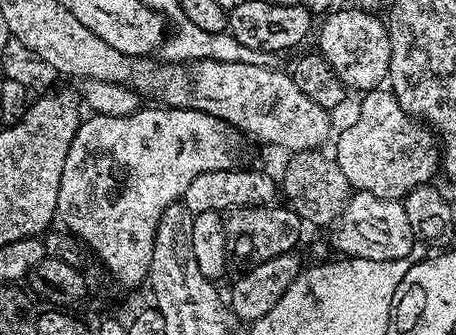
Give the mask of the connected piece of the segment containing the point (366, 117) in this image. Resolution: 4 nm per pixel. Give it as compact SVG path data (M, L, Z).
M391 89L369 90L361 98L360 115L335 139L334 157L349 187L362 194L400 200L415 186L431 183L440 166L437 139L400 107Z

